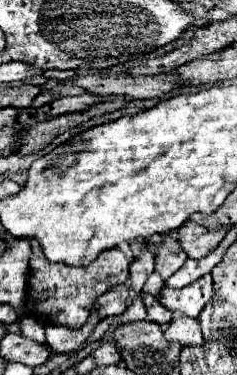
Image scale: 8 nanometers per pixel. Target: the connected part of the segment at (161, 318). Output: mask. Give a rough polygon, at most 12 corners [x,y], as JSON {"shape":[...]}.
{"shape":[[144,294],[148,320],[168,324],[172,312],[158,304],[158,298]]}

